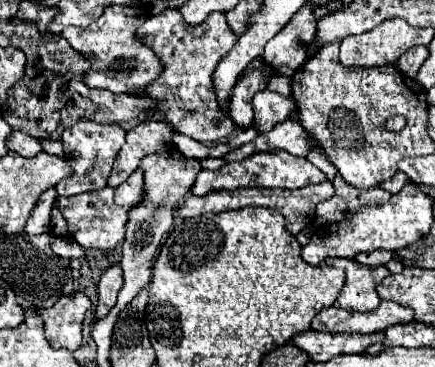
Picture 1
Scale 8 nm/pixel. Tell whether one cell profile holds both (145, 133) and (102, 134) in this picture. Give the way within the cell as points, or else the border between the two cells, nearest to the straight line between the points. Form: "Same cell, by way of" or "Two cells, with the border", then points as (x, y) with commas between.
Two cells, with the border (107, 186), (107, 179), (109, 178), (109, 175), (112, 173), (113, 165), (115, 164), (117, 157), (120, 156), (121, 149), (125, 144), (126, 133)

